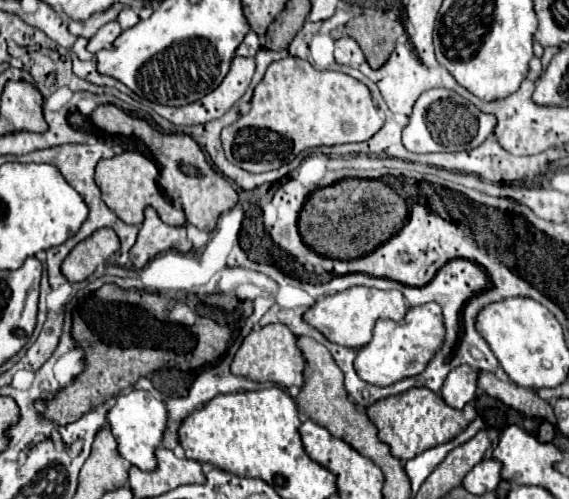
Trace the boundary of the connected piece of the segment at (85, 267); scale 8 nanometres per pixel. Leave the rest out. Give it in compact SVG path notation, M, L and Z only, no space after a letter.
M112 228L96 230L90 238L80 242L62 262L62 274L68 282L86 280L100 264L106 264L112 254L120 250L120 240Z

